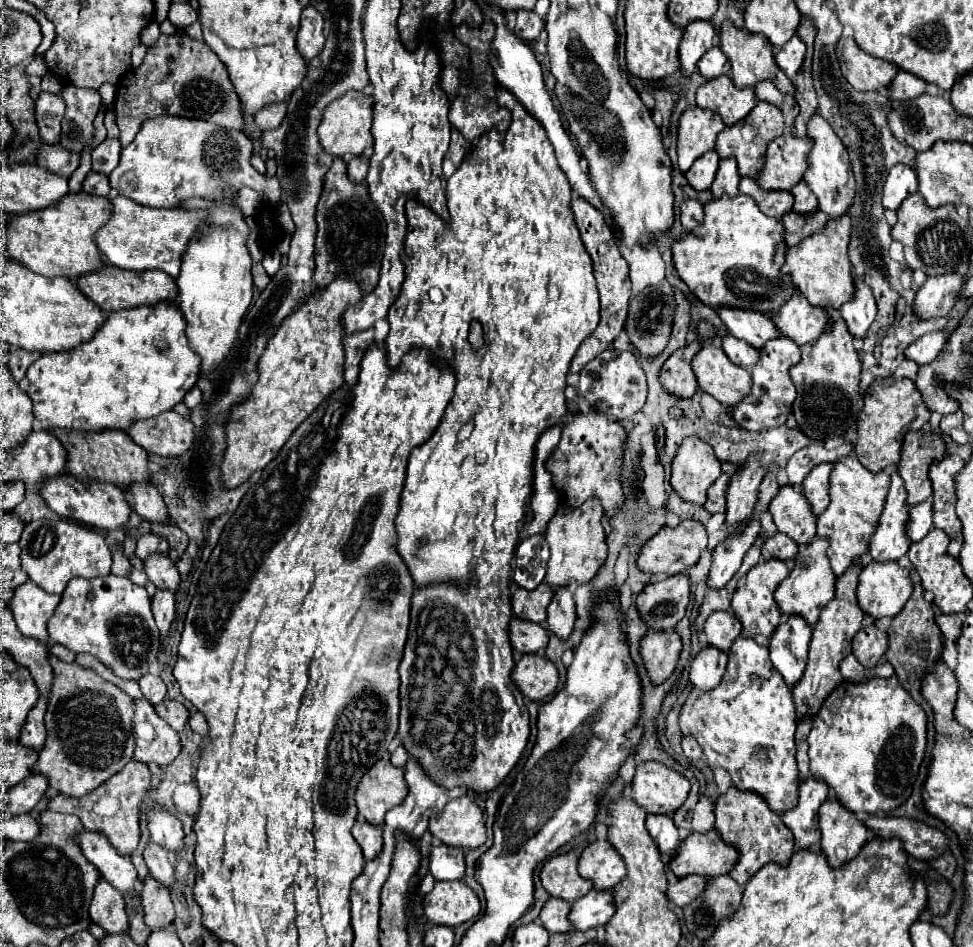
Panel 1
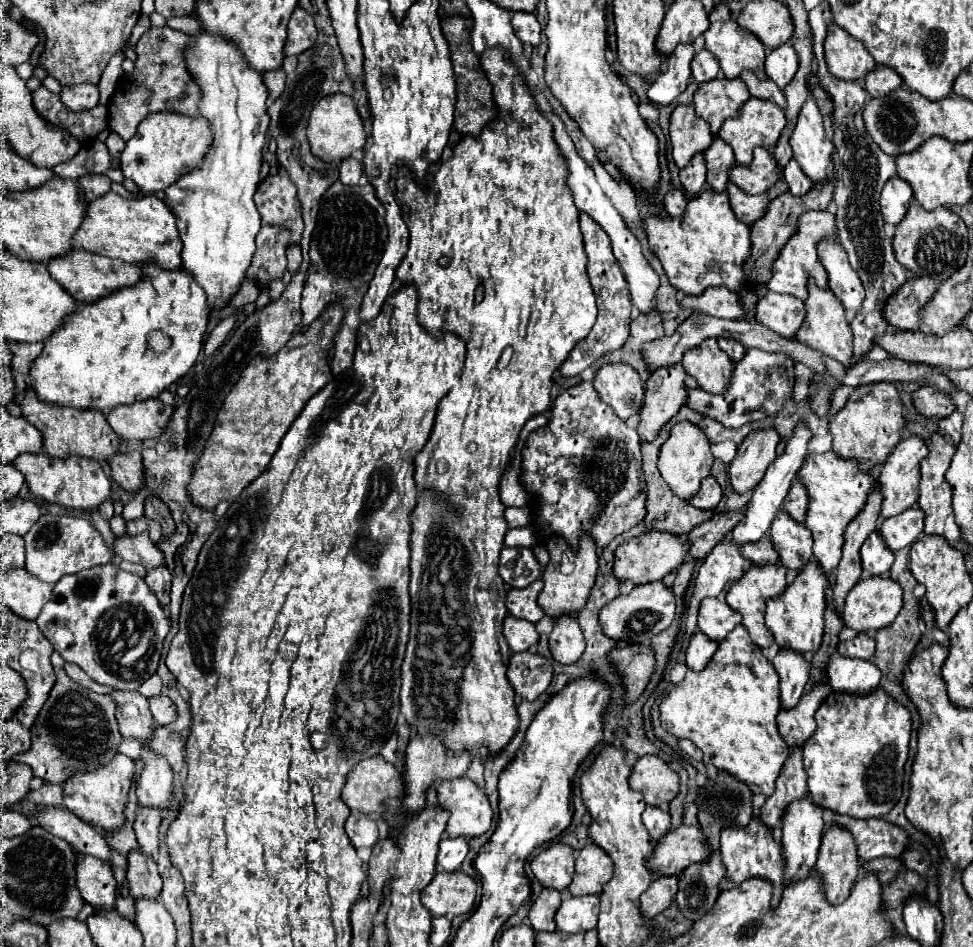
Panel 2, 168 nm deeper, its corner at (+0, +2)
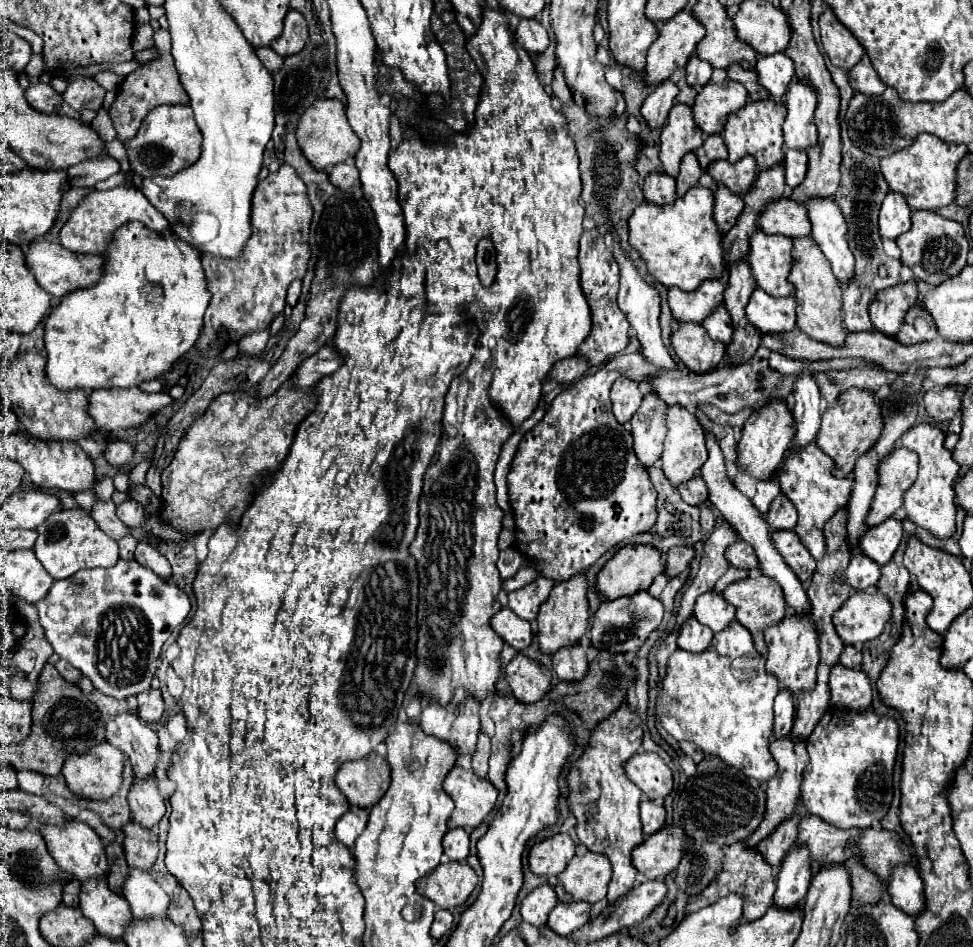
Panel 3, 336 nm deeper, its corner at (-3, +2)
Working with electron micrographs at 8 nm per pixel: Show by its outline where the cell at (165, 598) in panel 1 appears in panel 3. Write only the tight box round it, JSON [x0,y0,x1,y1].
[134,542,172,580]

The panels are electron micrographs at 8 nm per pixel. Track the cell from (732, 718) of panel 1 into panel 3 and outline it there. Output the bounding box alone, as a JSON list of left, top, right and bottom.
[656,620,780,782]

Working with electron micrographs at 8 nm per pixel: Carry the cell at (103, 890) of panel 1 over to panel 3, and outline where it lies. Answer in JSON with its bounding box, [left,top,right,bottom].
[40,818,110,882]

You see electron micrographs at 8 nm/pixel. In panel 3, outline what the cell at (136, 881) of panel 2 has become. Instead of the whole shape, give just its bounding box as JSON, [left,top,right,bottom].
[124,822,158,872]

